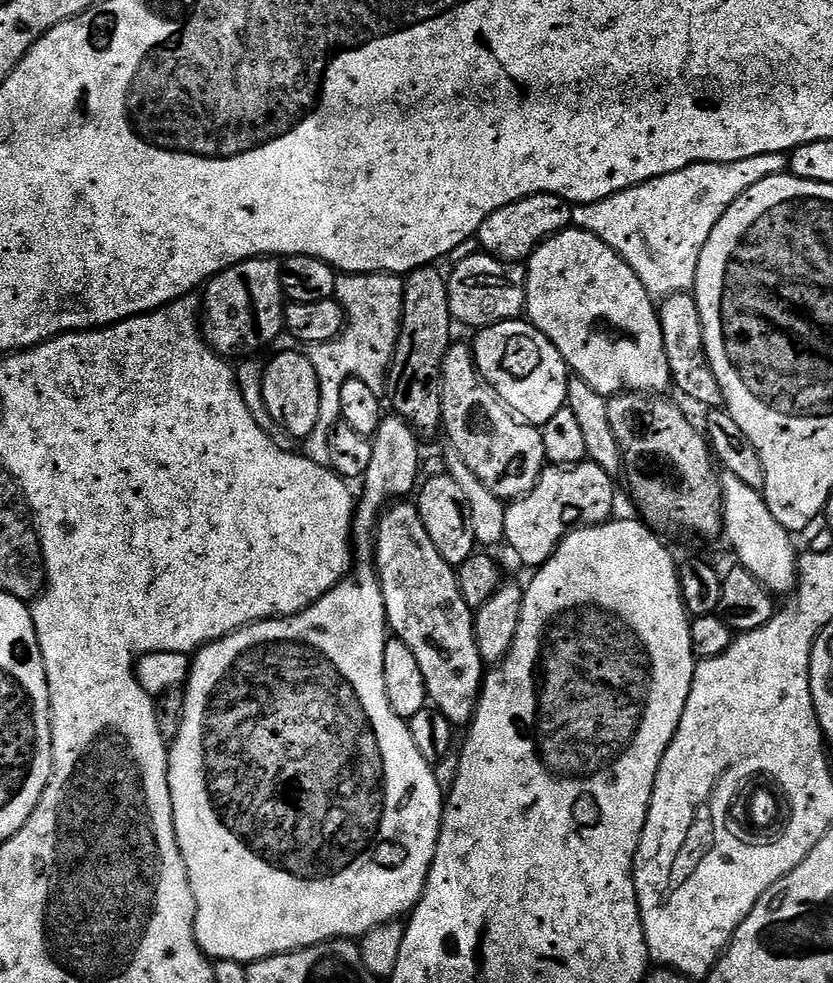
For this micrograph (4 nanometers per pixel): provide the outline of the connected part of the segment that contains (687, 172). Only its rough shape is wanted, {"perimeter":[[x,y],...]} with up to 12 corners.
{"perimeter":[[783,152],[691,164],[598,202],[597,235],[654,298],[692,292],[718,218]]}

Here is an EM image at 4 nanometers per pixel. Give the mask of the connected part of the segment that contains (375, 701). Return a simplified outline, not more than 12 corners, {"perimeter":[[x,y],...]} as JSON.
{"perimeter":[[373,563],[205,644],[168,750],[196,945],[407,917],[446,792],[386,698]]}

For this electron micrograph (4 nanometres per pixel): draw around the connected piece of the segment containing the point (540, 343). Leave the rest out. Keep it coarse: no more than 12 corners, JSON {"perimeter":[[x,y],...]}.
{"perimeter":[[527,319],[475,333],[472,357],[528,424],[566,407],[568,363]]}

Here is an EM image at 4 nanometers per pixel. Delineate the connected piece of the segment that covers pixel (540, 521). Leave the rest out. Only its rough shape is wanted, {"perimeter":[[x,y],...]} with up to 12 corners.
{"perimeter":[[591,462],[545,467],[506,507],[529,569],[572,529],[613,519],[616,483]]}

